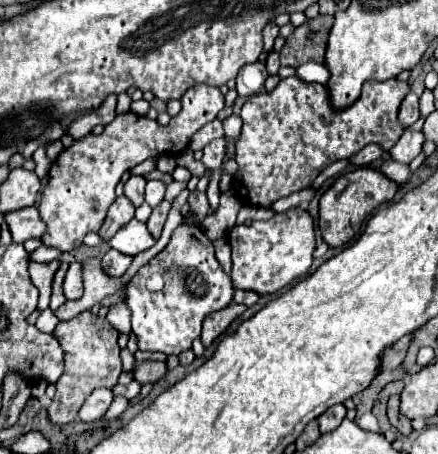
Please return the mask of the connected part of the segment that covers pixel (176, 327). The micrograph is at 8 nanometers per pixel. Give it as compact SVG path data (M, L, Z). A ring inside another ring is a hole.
M180 224L168 246L142 266L128 282L126 306L132 312L132 332L138 336L138 348L148 352L180 354L182 350L192 348L200 330L202 344L210 346L246 310L244 304L232 302L232 294L232 280L222 272L214 256L214 246L202 228ZM204 318L206 322L202 326Z

